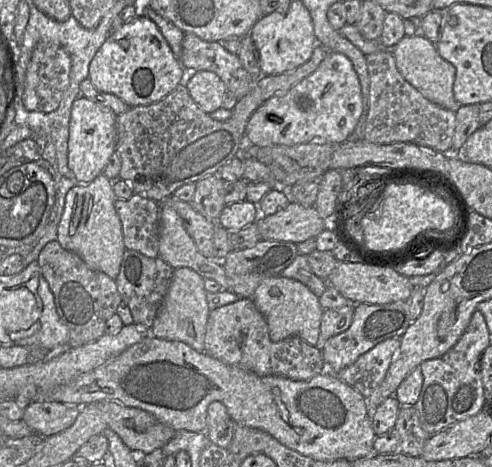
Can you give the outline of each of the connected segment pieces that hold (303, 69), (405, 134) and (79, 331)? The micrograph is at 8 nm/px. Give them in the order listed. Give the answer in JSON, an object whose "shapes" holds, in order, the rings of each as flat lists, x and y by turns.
{"shapes":[[[316,44,313,48,312,55,310,59,296,68,295,70,291,72,285,72,278,75,272,75,272,76,261,76,259,80,257,80,257,83,255,87,244,97,238,99,236,105,232,109,232,115,225,121,217,121,210,117,209,114,204,112,192,99,192,97,189,94,189,91,186,86,178,84,176,88,170,92,167,96,165,96,160,101,149,104,149,105,143,105,143,106,136,106,136,107,130,107,127,111,123,112,122,114,118,115,116,117,116,145,115,145,115,152,120,158,121,161,121,169,119,172,119,179,124,180,125,182,129,183,134,191,134,194,138,194,144,198,148,198,151,200,154,200,156,202,163,202,165,199,170,197,174,191,188,183,196,183,197,181,204,179,208,176,217,174,218,170,227,164,230,160,232,160,234,157,241,157,240,152,240,142,242,141,243,137,245,136,245,129,246,125,248,123,248,120,250,119,251,115,268,99,270,99,273,96,282,96,284,95,292,86,312,74,320,65,320,63,323,61,323,59,326,57,328,52,331,52,327,50,325,47,321,46,320,44]],[[382,49,365,56,369,76,369,106,363,139,375,144,410,142,428,146,445,155,451,152,456,112,426,99,409,84,396,67,391,49]],[[57,241,43,247,38,264,53,293,57,313,69,329,68,347,83,346,104,335,107,320,122,301,115,280,89,268,79,255,62,248]]]}

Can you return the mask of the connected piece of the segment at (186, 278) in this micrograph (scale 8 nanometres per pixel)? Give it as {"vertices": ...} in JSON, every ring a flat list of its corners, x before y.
{"vertices":[[188,267,174,269,168,291,154,319,150,334,159,339,184,342,198,352,205,351,205,332,210,309,204,278]]}

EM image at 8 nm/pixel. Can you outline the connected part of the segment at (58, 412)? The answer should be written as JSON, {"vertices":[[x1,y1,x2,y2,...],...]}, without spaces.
{"vertices":[[32,401,26,404,22,421,44,438,58,434,73,425,80,407,52,401]]}

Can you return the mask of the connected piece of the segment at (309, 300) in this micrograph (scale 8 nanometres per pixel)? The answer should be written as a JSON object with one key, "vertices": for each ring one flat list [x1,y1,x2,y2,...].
{"vertices":[[281,275,268,277,255,289,252,300,267,321,272,341,295,336,321,349,320,323,324,309,319,303,319,297,303,283]]}

